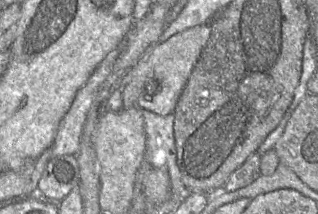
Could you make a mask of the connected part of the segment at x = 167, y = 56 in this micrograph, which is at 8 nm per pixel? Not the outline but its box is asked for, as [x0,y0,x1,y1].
[125,24,210,116]

